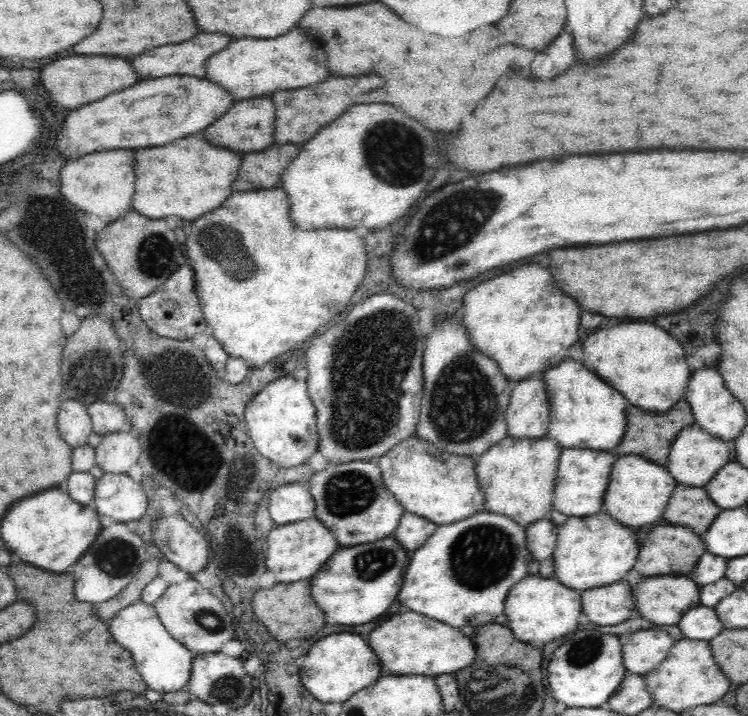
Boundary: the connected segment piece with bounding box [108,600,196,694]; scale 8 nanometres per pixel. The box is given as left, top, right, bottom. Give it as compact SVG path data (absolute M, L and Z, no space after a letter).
M141 600L130 604L112 618L108 630L116 643L132 653L136 668L148 688L166 694L188 685L192 660L196 655L170 636L152 605Z

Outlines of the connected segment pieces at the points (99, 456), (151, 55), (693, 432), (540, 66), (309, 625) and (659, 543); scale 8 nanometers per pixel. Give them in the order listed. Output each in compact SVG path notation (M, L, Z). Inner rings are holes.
M128 429L104 435L101 444L95 449L95 465L104 473L127 474L133 465L137 465L141 456L141 444L133 432Z
M198 34L188 42L152 48L136 56L132 60L132 70L140 78L162 78L172 74L192 74L196 78L202 78L202 72L194 70L204 70L204 62L228 44L230 38L224 34Z
M694 422L677 435L664 468L676 479L677 483L702 488L710 482L710 478L714 474L718 474L718 471L732 460L732 443L726 443L720 438L710 435Z
M564 28L558 38L536 58L532 60L532 74L540 80L556 78L562 74L574 60L574 38L568 29Z
M310 579L291 583L276 583L271 588L259 588L252 598L252 610L258 620L266 625L276 641L288 642L295 638L307 639L324 626L326 613L312 599L310 594Z
M680 525L656 526L640 544L640 554L634 564L634 570L640 572L640 576L660 576L660 574L682 574L690 576L694 570L698 558L706 552L706 546L702 541L702 536L698 538L690 528ZM676 558L676 564L672 562Z

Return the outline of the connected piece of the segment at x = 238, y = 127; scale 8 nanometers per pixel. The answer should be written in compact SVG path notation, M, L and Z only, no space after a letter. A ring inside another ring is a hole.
M250 98L250 100L242 100L242 102L236 102L222 118L218 118L218 122L210 124L202 132L202 135L204 140L212 146L230 148L234 152L238 152L238 150L258 152L258 150L264 150L266 147L274 144L272 134L274 114L274 105L270 98Z

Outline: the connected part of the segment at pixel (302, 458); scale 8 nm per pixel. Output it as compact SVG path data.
M282 377L269 382L250 400L244 412L248 434L254 440L258 452L270 458L276 466L292 468L305 464L320 445L316 428L316 407L308 395L304 380Z

